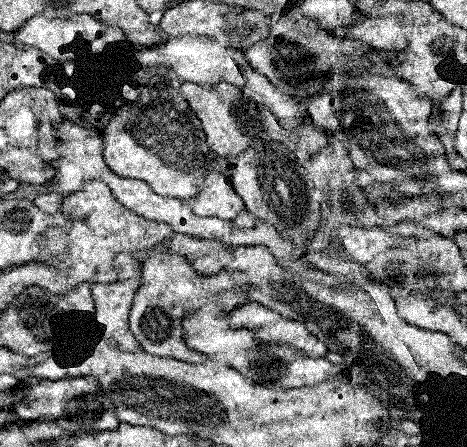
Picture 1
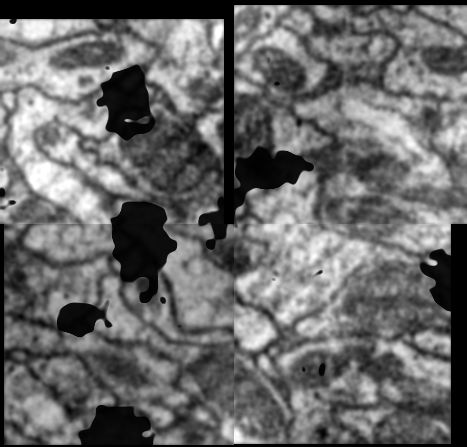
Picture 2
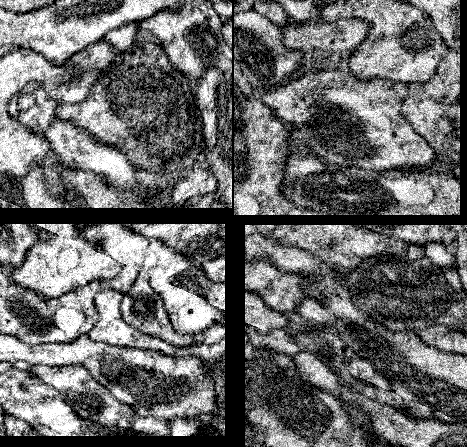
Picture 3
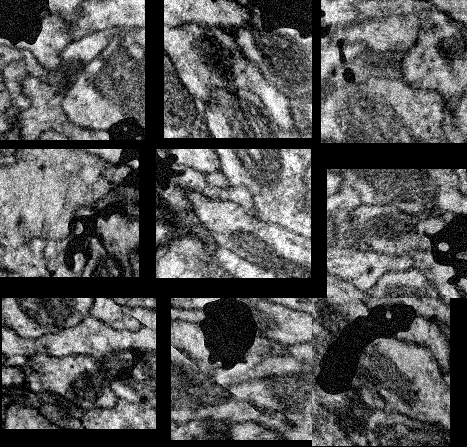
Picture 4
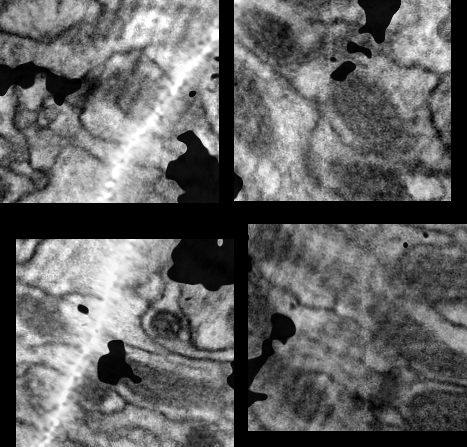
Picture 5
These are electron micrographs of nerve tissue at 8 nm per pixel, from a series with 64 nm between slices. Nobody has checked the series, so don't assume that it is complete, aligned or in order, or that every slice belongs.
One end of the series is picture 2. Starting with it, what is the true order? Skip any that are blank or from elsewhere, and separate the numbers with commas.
2, 3, 5, 4, 1

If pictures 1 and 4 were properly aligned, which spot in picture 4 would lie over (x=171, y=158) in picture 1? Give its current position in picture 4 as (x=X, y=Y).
(x=132, y=108)

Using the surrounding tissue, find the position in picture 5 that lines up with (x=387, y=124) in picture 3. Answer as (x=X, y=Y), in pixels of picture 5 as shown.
(x=410, y=113)

